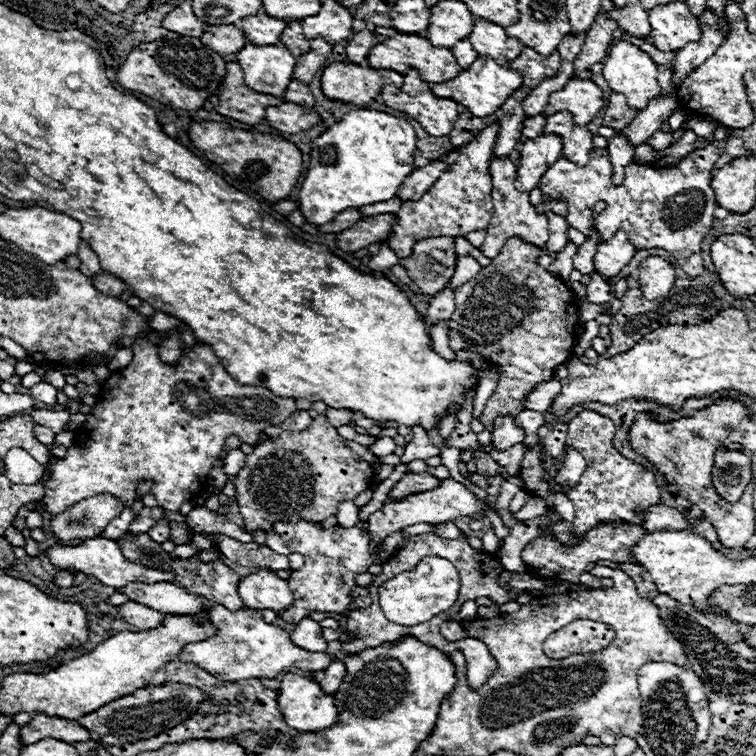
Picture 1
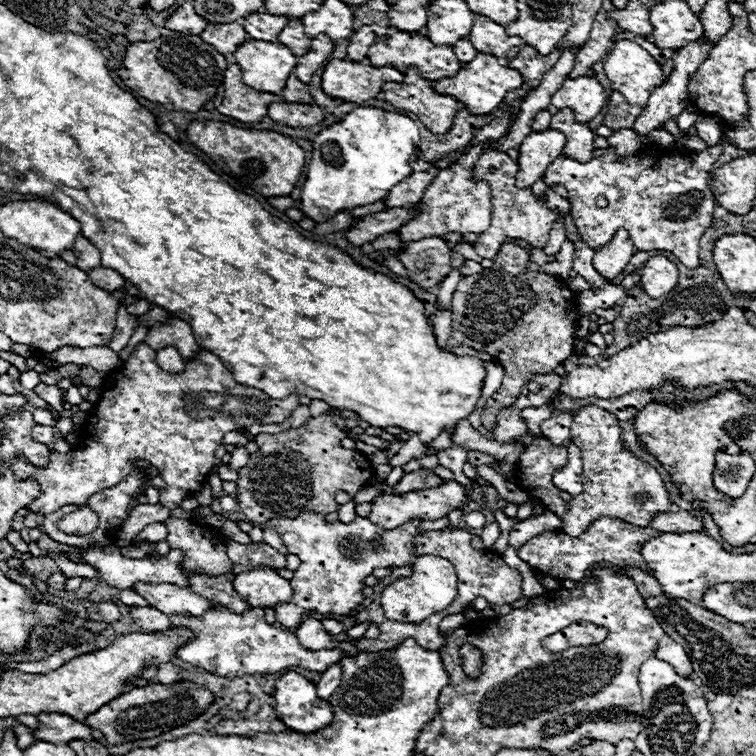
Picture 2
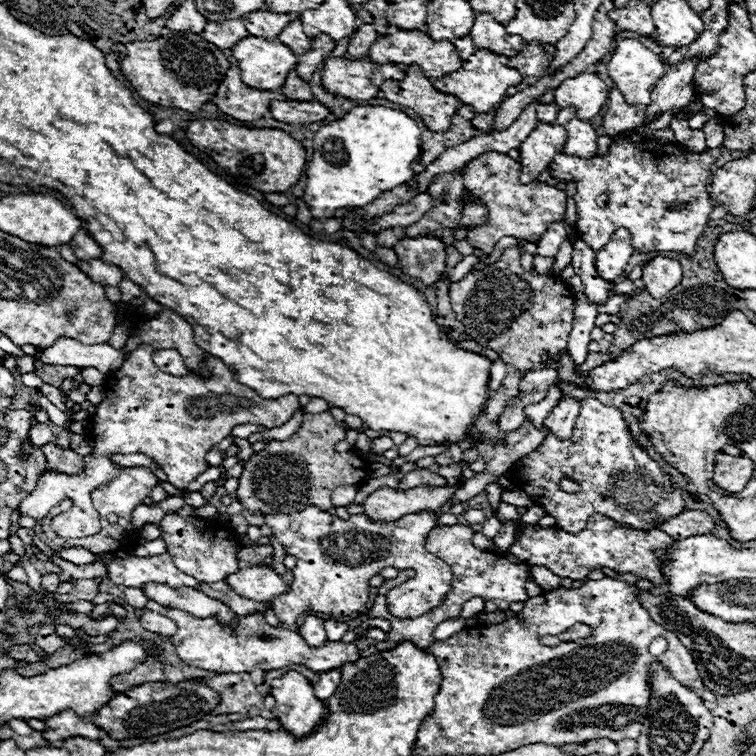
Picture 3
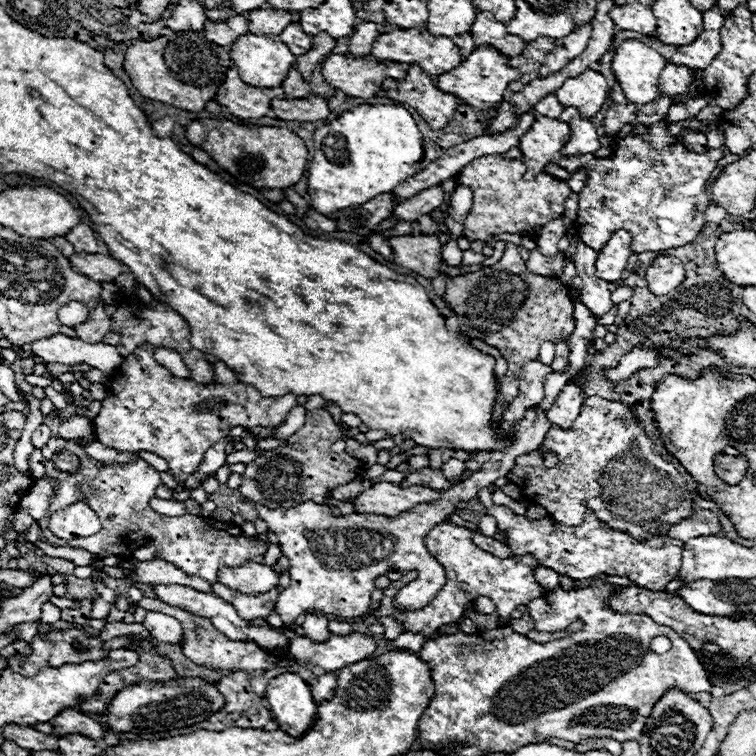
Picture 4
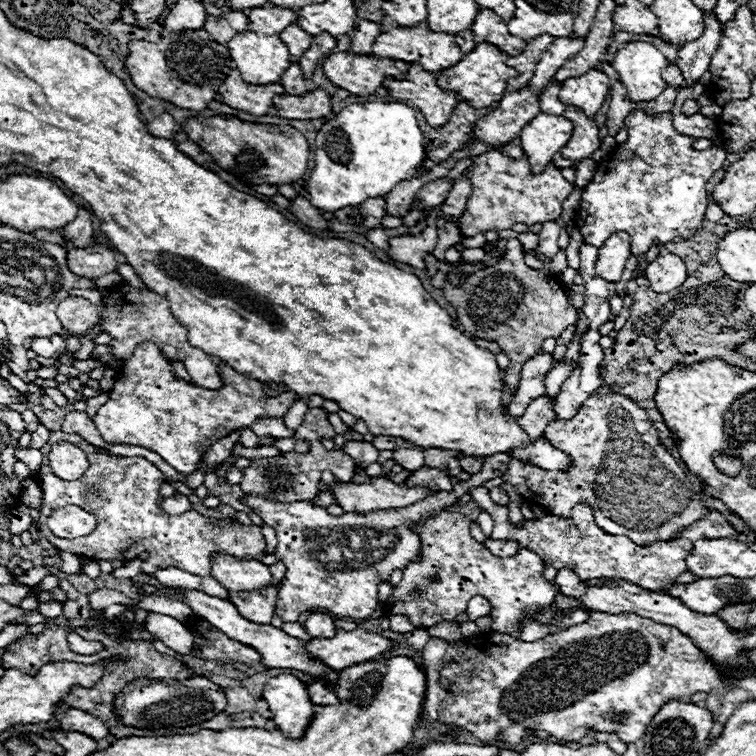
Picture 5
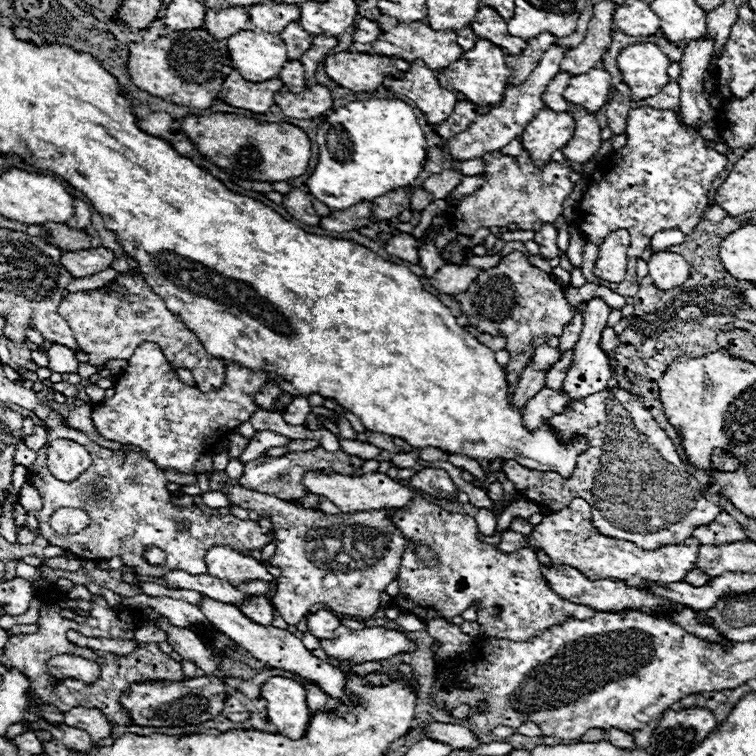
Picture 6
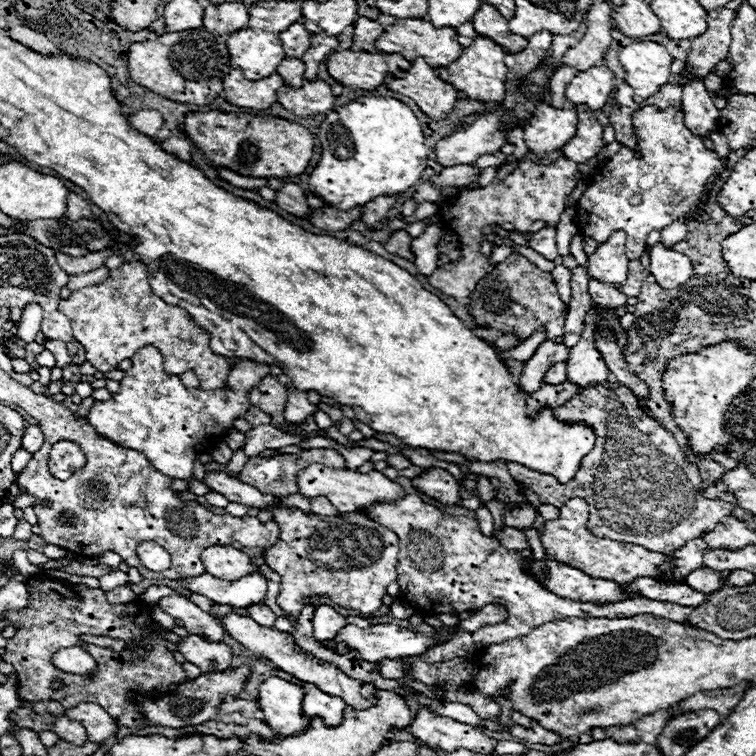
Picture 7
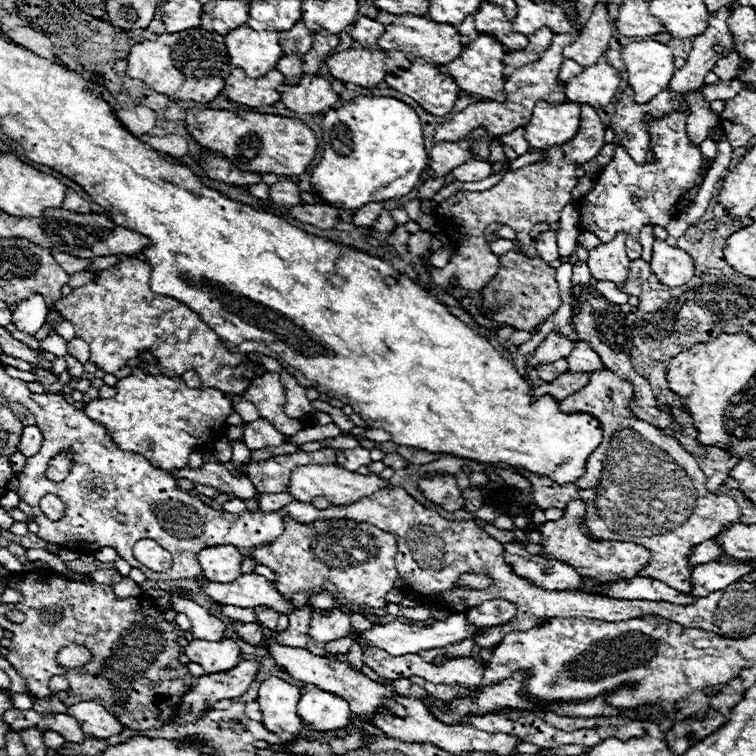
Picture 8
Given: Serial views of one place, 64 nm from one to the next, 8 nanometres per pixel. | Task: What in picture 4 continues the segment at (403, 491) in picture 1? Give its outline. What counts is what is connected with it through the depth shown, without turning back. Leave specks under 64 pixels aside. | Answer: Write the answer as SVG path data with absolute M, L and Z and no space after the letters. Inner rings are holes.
M422 468L422 470L410 472L402 480L402 486L404 488L410 488L410 486L426 486L426 488L432 488L432 490L448 490L448 488L452 488L450 480L440 470L432 470L432 468Z

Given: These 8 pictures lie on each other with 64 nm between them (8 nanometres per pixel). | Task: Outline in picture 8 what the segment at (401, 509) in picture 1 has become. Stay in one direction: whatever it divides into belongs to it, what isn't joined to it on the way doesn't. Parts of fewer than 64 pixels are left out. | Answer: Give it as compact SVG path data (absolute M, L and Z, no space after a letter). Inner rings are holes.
M308 464L308 466L300 466L300 468L292 470L290 486L286 492L290 496L294 496L294 500L298 500L298 502L312 502L312 498L324 496L332 504L352 504L386 486L388 486L386 480L382 480L380 476L374 476L374 474L364 476L358 472L350 472L342 466L336 466L336 464Z

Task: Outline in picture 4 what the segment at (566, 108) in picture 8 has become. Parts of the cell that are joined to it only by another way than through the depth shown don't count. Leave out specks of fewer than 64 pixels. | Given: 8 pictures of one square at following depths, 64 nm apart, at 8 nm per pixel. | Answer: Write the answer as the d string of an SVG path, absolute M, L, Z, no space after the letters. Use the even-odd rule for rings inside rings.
M536 116L530 130L522 136L518 148L526 164L526 180L534 180L562 150L570 138L570 126L558 118Z

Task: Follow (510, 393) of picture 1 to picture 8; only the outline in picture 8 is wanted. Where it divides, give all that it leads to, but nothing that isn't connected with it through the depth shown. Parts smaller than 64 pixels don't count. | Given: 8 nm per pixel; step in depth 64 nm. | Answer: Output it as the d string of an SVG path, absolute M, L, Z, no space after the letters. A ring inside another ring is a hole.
M518 252L500 256L500 272L484 286L482 300L486 308L498 308L492 320L518 330L532 330L542 324L560 306L560 290L556 282L556 268L542 258L526 258Z

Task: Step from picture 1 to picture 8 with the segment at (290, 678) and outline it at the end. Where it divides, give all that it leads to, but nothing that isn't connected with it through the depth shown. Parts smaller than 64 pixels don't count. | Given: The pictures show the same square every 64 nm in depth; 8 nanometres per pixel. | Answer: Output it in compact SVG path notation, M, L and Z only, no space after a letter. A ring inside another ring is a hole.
M268 678L258 688L258 704L262 710L262 724L284 738L302 730L302 720L296 714L296 706L302 692L282 678Z

